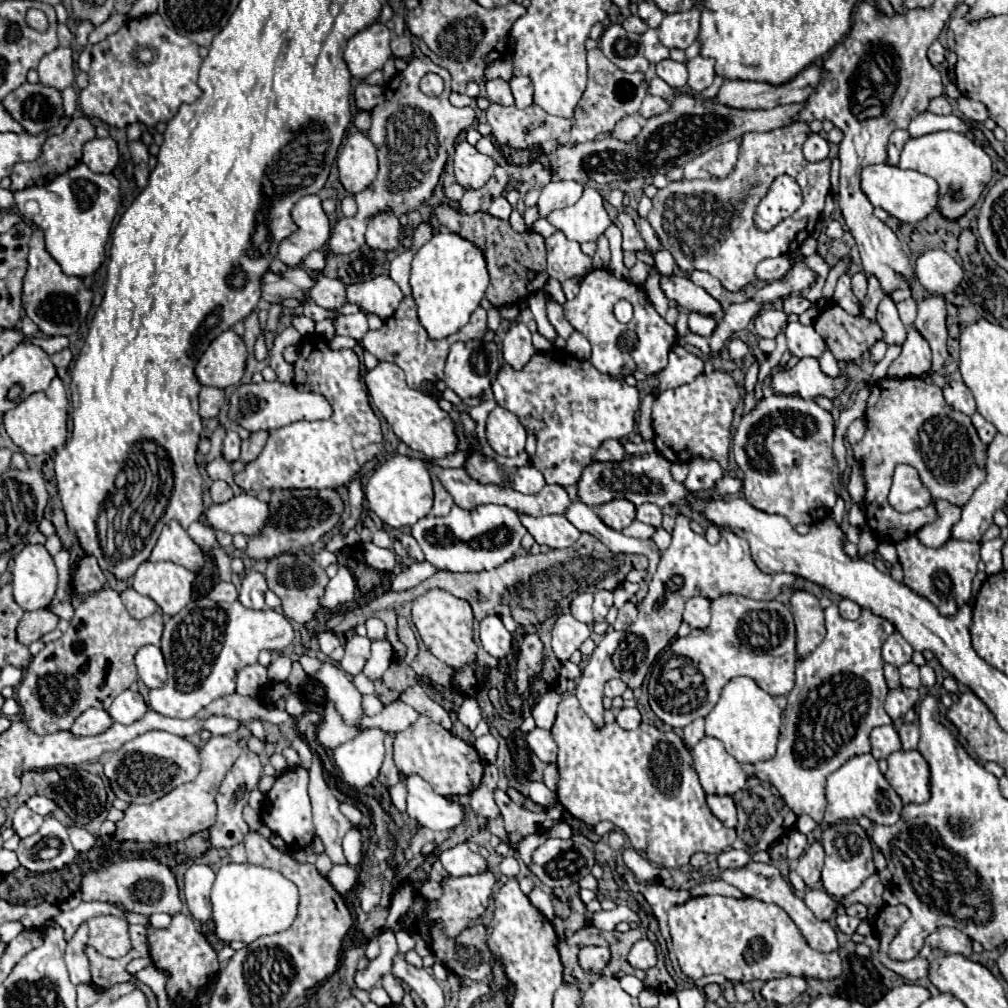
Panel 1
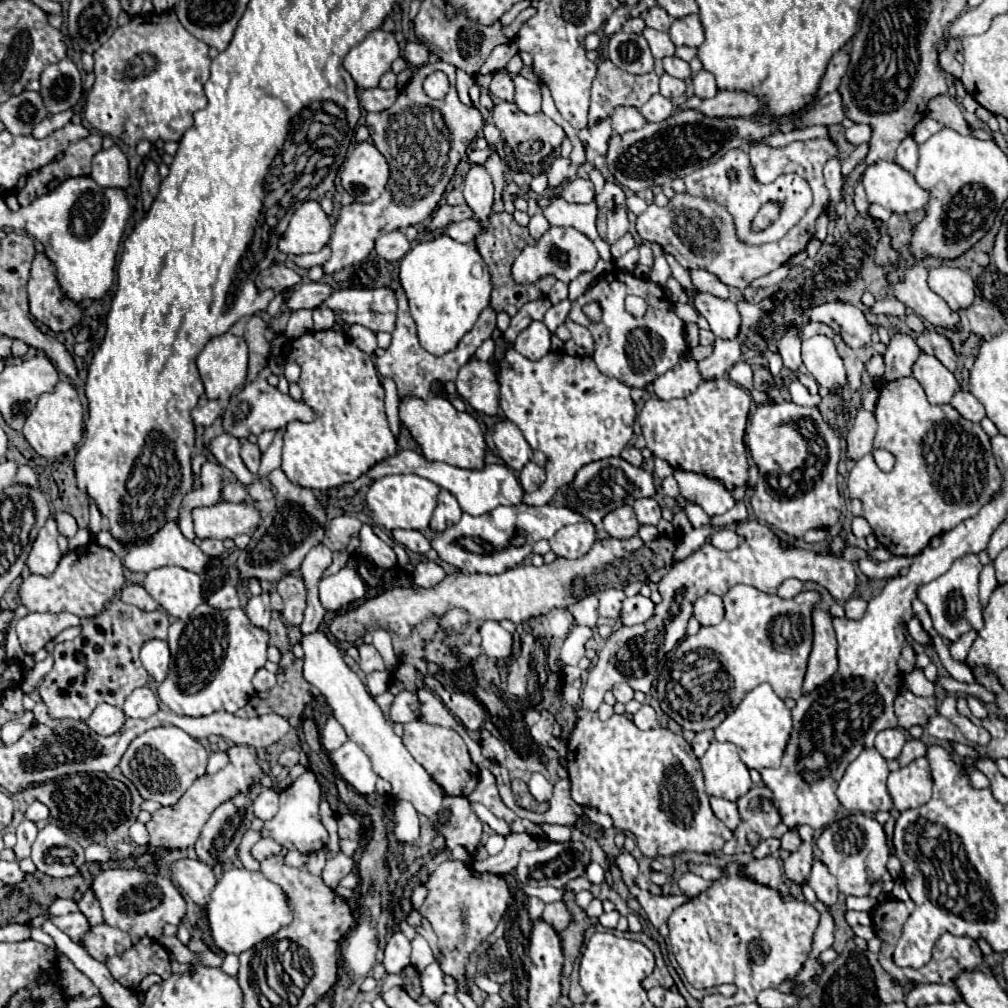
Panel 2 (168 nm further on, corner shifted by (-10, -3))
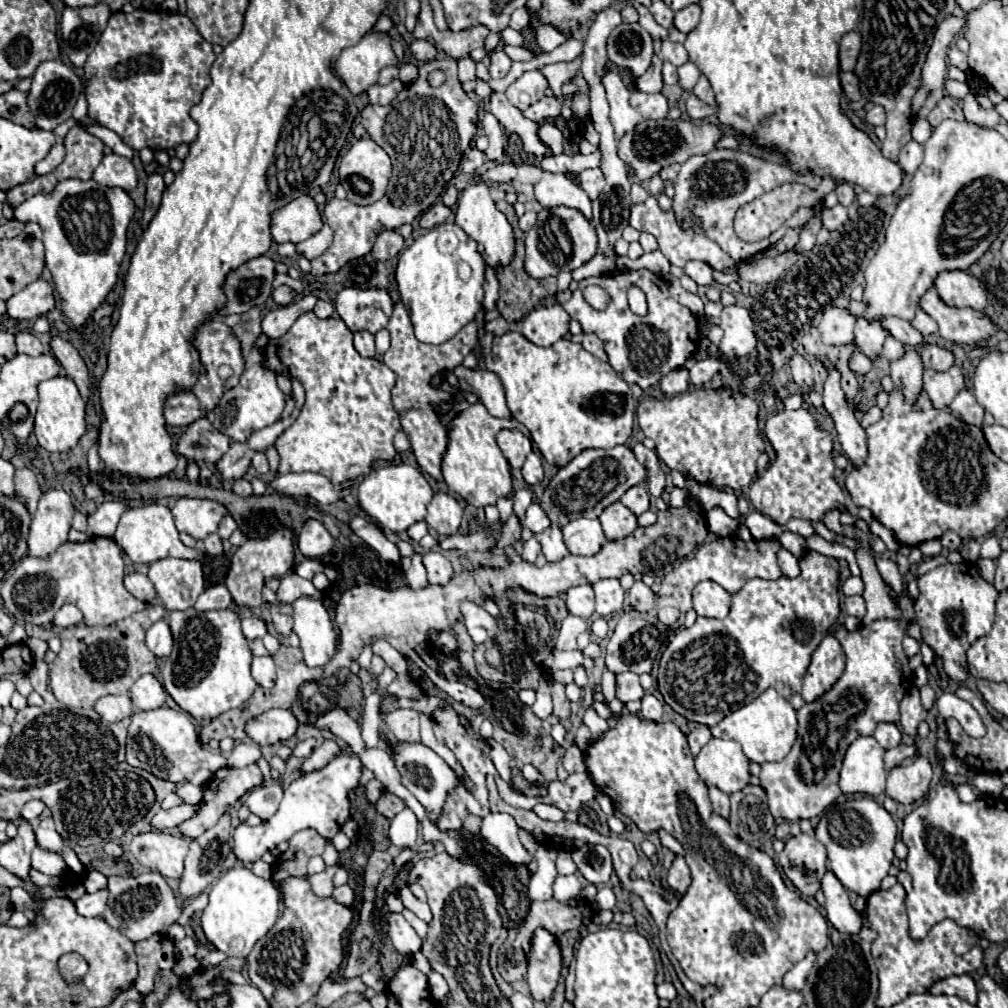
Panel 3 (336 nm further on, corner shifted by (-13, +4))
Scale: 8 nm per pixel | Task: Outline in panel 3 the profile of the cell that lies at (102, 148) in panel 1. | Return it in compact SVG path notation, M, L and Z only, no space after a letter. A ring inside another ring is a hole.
M104 155L102 163L94 171L94 181L106 187L120 187L124 191L132 191L136 187L138 175L130 159L120 155Z

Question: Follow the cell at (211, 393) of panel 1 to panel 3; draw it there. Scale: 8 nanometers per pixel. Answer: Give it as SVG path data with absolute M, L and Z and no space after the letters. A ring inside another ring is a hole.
M192 391L170 393L164 401L164 419L168 427L186 427L202 417L202 409Z

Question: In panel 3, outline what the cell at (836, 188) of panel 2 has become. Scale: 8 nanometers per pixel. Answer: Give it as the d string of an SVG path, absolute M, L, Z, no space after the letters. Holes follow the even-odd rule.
M838 183L836 193L838 193L838 201L840 201L844 207L850 207L850 203L852 203L854 197L856 197L854 189L852 189L848 183Z

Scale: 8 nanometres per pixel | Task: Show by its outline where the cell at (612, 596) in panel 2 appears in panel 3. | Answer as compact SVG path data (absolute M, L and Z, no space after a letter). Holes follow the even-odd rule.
M602 579L592 585L596 595L596 613L608 619L612 613L622 611L624 589L618 579Z

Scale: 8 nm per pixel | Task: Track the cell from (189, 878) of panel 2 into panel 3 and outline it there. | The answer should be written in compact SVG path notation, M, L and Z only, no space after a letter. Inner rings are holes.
M148 831L132 839L130 853L142 867L158 871L164 877L178 879L184 869L188 841L182 835L166 831Z

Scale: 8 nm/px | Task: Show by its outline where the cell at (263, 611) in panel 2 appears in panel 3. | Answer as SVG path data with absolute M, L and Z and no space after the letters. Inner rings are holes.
M248 617L242 621L242 633L248 641L254 641L254 639L262 639L268 631L266 631L266 625L262 619L258 617Z

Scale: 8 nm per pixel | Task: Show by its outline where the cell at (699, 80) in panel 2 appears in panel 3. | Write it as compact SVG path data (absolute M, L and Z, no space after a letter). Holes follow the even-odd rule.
M700 77L700 81L698 81L696 87L692 89L692 93L694 93L698 99L702 99L704 103L714 105L714 93L712 93L712 87L708 85L708 79L706 79L706 77Z

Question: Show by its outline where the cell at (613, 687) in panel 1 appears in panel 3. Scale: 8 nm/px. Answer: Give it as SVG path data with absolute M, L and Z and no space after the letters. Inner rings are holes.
M618 673L616 675L616 697L622 701L622 703L628 703L628 701L636 701L636 699L642 699L644 697L644 689L640 685L640 679L636 673Z

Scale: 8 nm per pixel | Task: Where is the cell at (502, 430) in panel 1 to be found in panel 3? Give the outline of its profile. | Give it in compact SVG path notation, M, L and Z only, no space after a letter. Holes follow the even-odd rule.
M502 429L496 435L496 443L502 449L504 457L508 459L510 467L514 469L520 469L524 465L524 459L532 451L532 441L520 431L512 431L512 429Z

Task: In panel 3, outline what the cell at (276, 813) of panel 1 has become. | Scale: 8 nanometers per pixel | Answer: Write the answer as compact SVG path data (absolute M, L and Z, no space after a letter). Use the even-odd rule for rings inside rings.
M338 755L324 769L300 775L284 789L284 799L278 811L268 821L262 821L256 827L248 827L246 823L240 823L234 829L232 855L236 857L238 863L250 865L258 861L268 849L278 847L282 841L288 841L296 831L302 831L308 827L316 829L322 837L332 839L340 831L342 823L350 817L350 803L346 803L346 799L348 799L348 793L354 787L358 787L360 775L362 775L362 763L356 755Z

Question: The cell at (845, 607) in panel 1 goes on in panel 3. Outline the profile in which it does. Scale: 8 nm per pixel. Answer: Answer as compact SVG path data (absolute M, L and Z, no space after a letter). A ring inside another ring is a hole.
M860 595L846 597L844 605L846 605L846 613L852 615L852 617L856 617L856 619L862 619L866 615L866 605L864 605L864 599Z

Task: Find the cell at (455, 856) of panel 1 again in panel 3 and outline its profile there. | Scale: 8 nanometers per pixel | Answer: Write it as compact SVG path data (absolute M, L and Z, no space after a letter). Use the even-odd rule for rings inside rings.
M396 741L396 743L392 743L392 755L390 757L392 757L392 761L400 773L402 785L426 807L428 817L432 821L436 821L440 815L440 807L444 805L444 797L452 791L452 785L456 785L454 771L446 765L446 761L440 755L436 755L430 747L426 747L422 743Z

